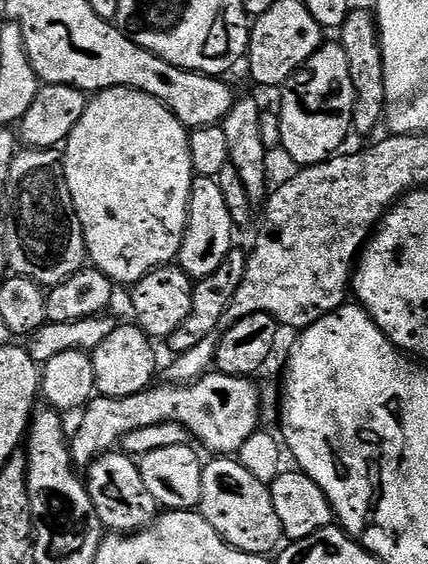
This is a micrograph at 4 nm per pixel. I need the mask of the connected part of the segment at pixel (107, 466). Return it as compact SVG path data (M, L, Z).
M108 452L100 454L85 470L85 485L93 500L93 508L108 531L133 534L151 525L157 517L157 503L141 480L139 463L130 454Z

